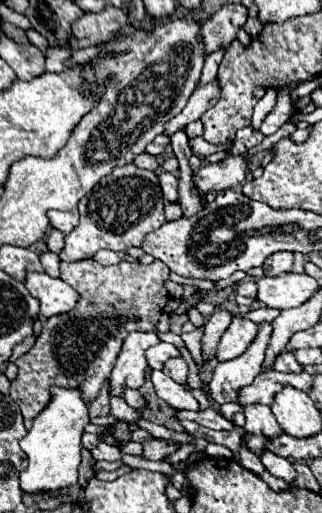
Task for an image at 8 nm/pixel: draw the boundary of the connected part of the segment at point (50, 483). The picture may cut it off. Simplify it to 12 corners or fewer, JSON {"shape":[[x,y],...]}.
{"shape":[[50,388],[20,440],[24,492],[78,480],[90,424],[78,388]]}

